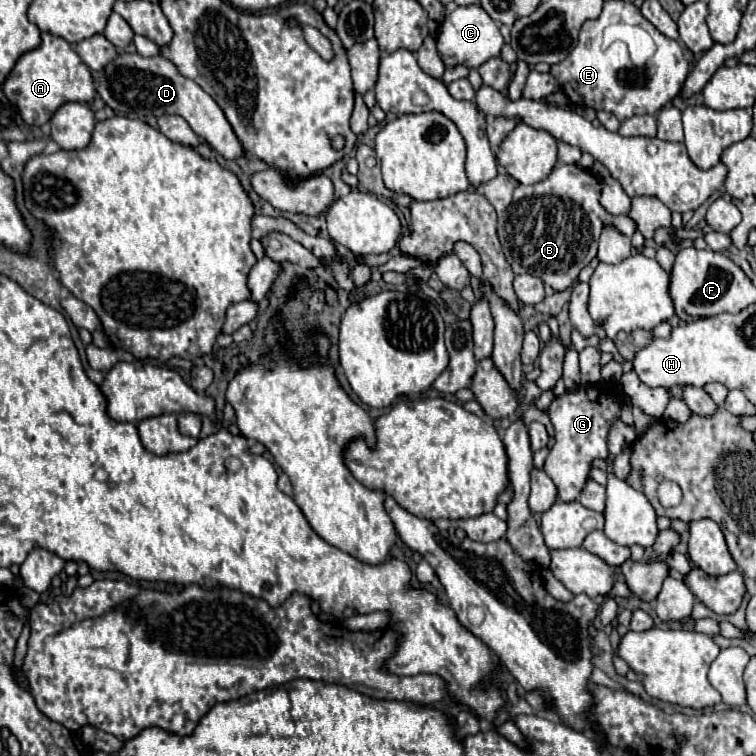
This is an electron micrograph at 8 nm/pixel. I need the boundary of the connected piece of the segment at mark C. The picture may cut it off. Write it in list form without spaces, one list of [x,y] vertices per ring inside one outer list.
[[[456,6],[442,22],[440,34],[436,40],[438,54],[446,66],[458,66],[464,64],[468,68],[480,68],[488,58],[500,56],[500,50],[504,46],[504,38],[496,26],[496,22],[488,16],[488,12],[478,6]]]

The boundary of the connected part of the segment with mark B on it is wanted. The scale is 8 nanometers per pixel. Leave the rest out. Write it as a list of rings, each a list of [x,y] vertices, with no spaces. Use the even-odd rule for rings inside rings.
[[[556,164],[552,174],[544,182],[530,184],[530,186],[520,184],[518,180],[514,180],[508,174],[498,174],[494,180],[478,186],[476,190],[482,196],[486,196],[486,200],[496,208],[498,238],[502,242],[504,254],[506,254],[514,274],[538,276],[558,292],[568,290],[574,284],[574,280],[578,278],[580,270],[584,266],[588,266],[592,258],[596,258],[598,238],[600,238],[604,224],[616,226],[628,238],[636,232],[636,224],[634,224],[634,220],[630,220],[628,214],[612,216],[602,208],[602,204],[600,204],[600,192],[602,192],[600,180],[576,164]]]

